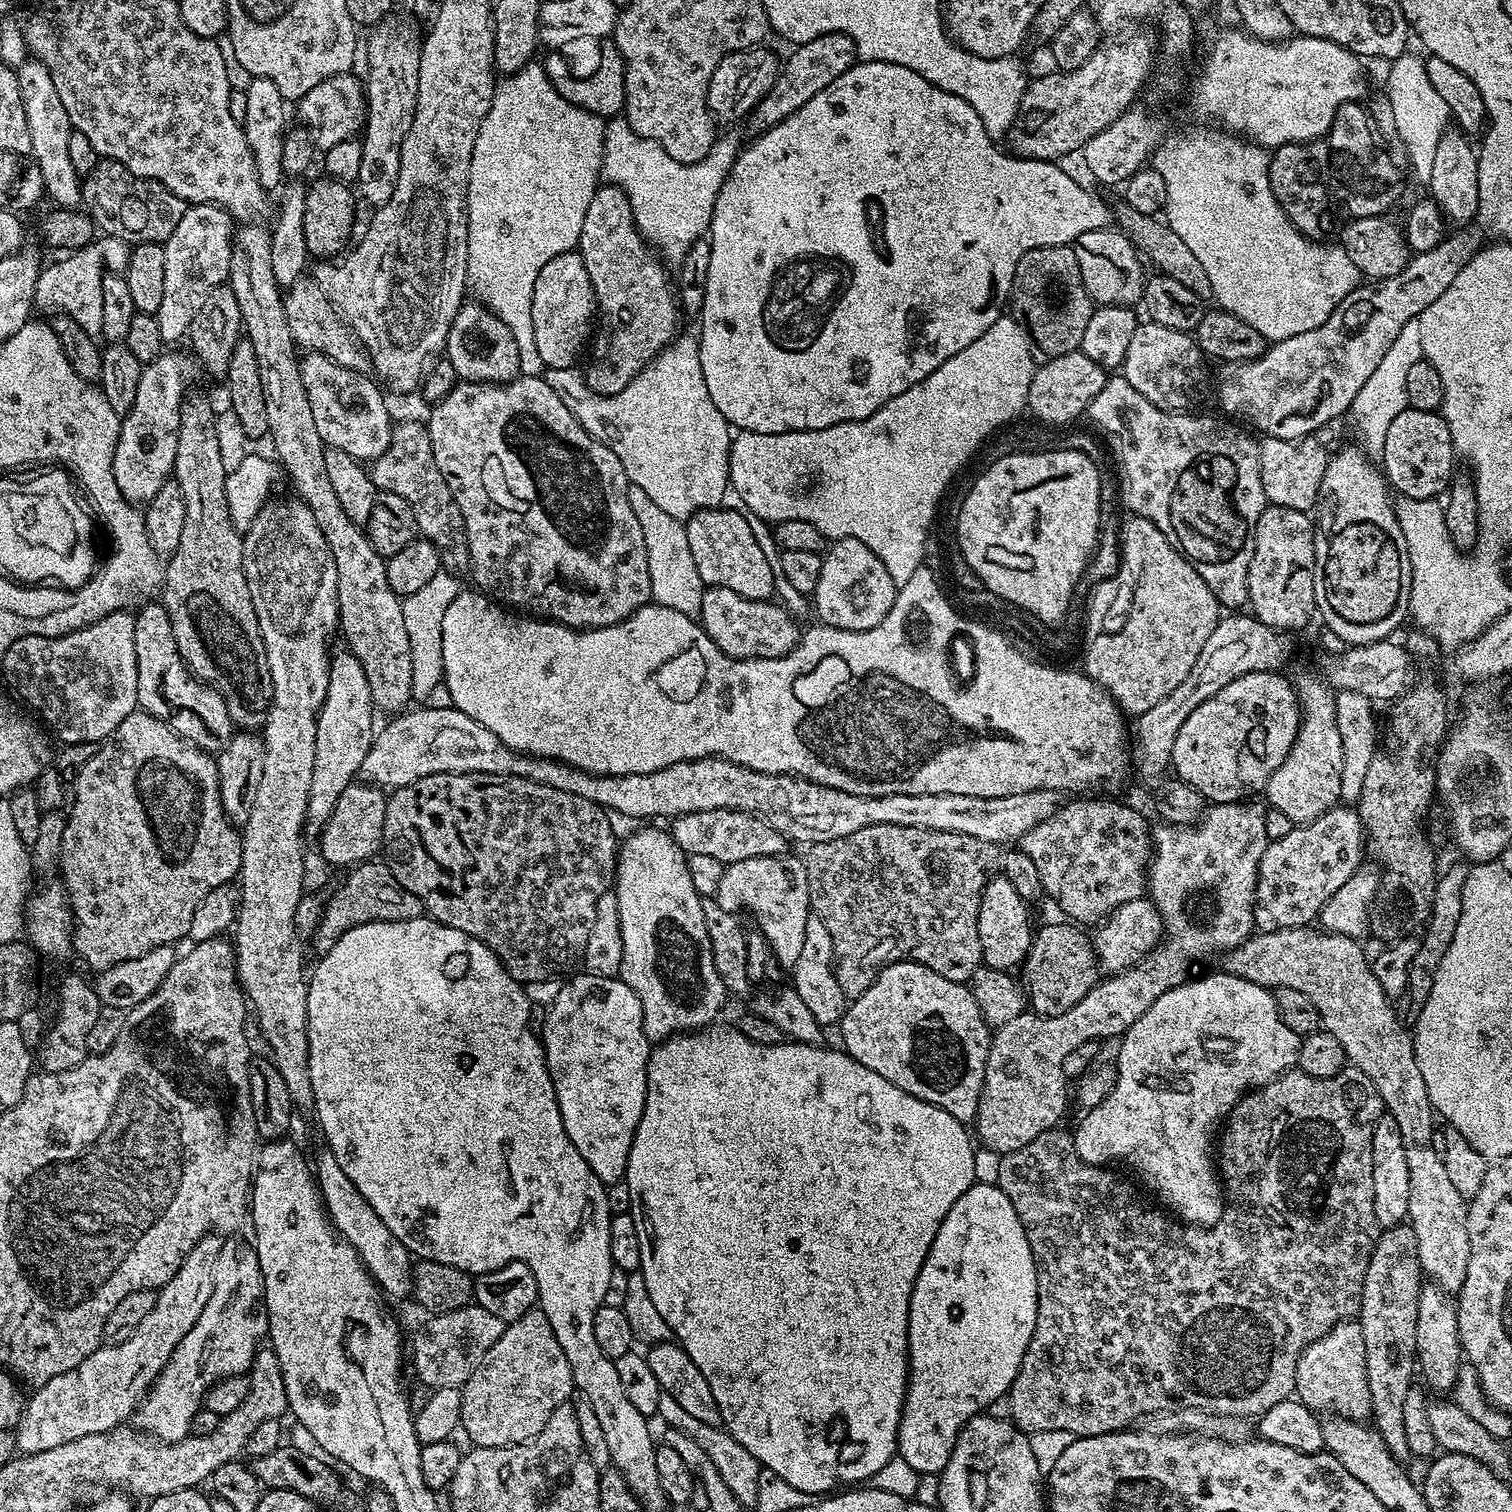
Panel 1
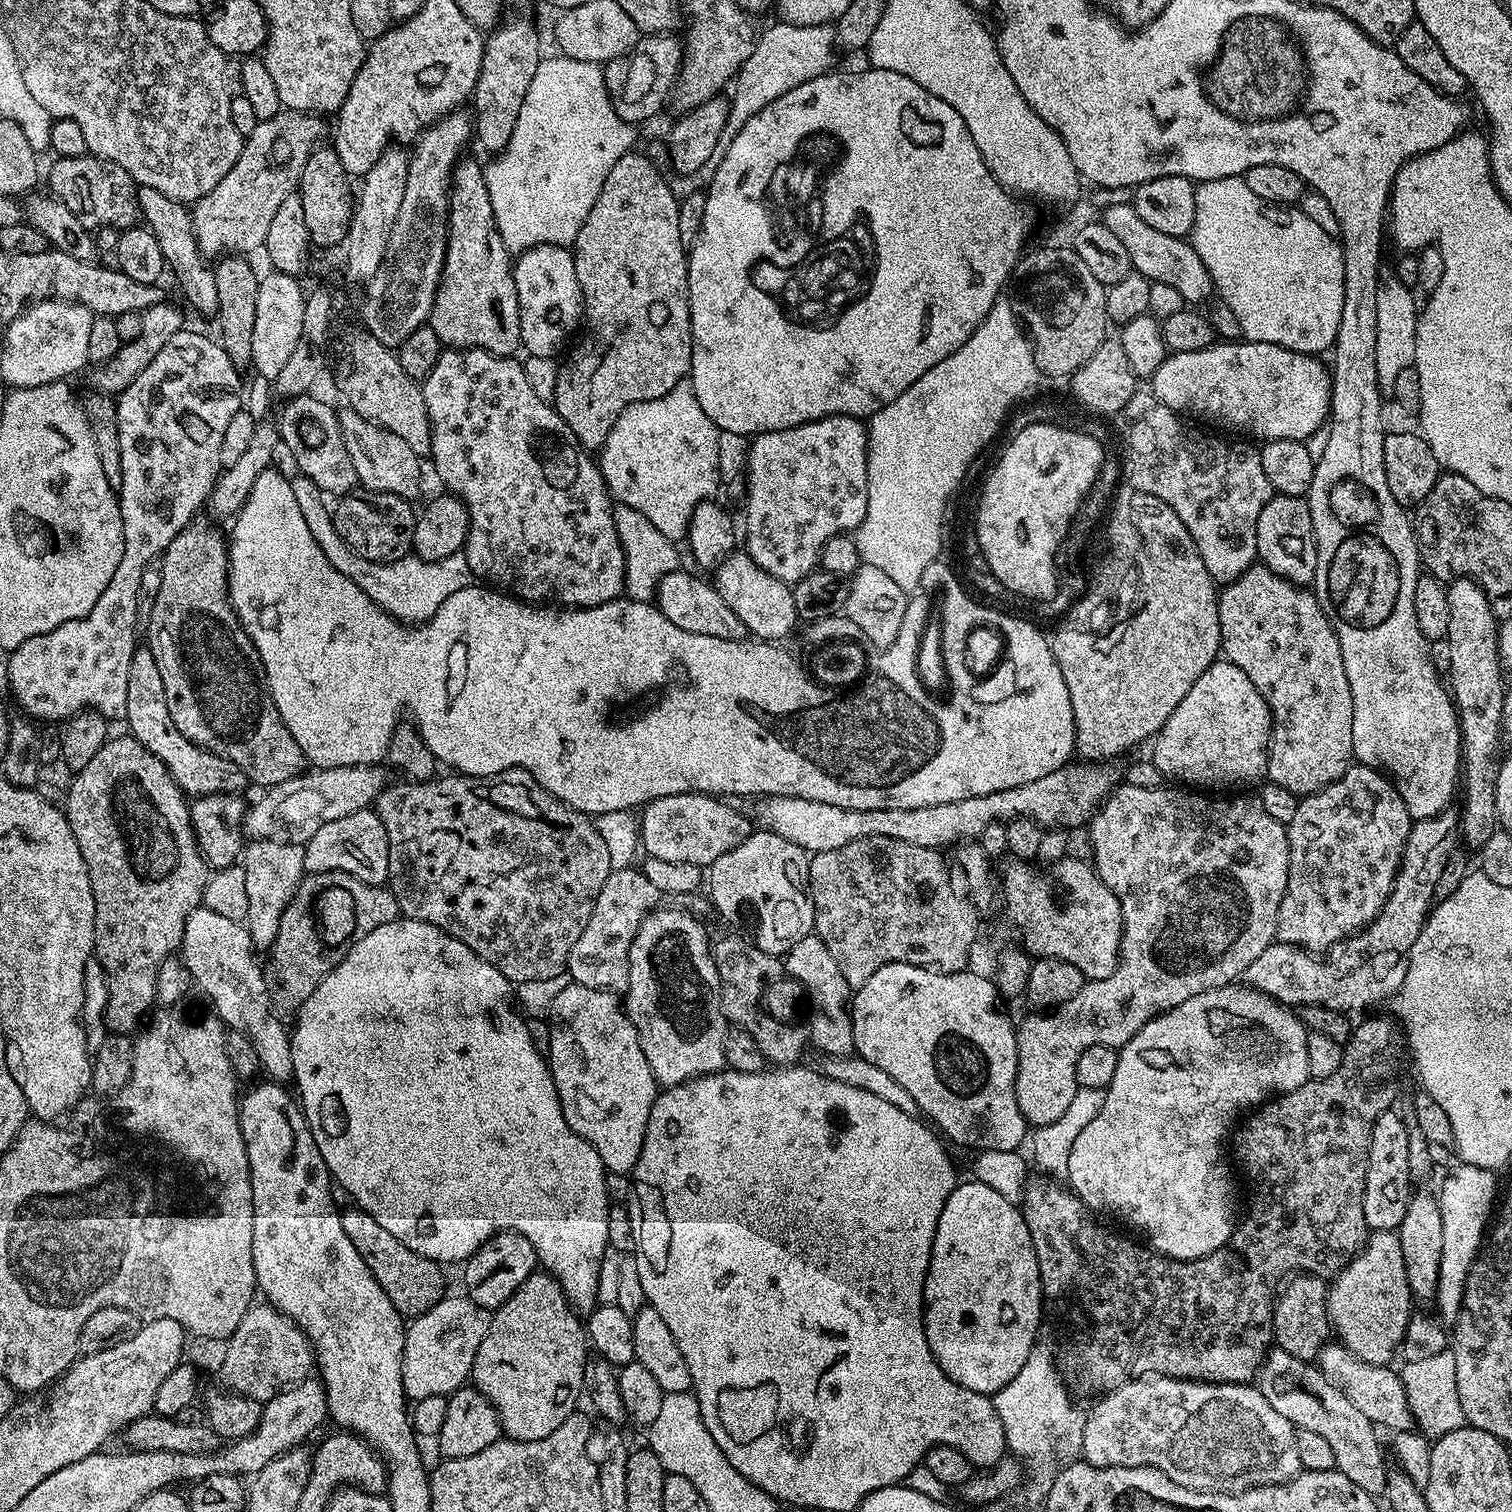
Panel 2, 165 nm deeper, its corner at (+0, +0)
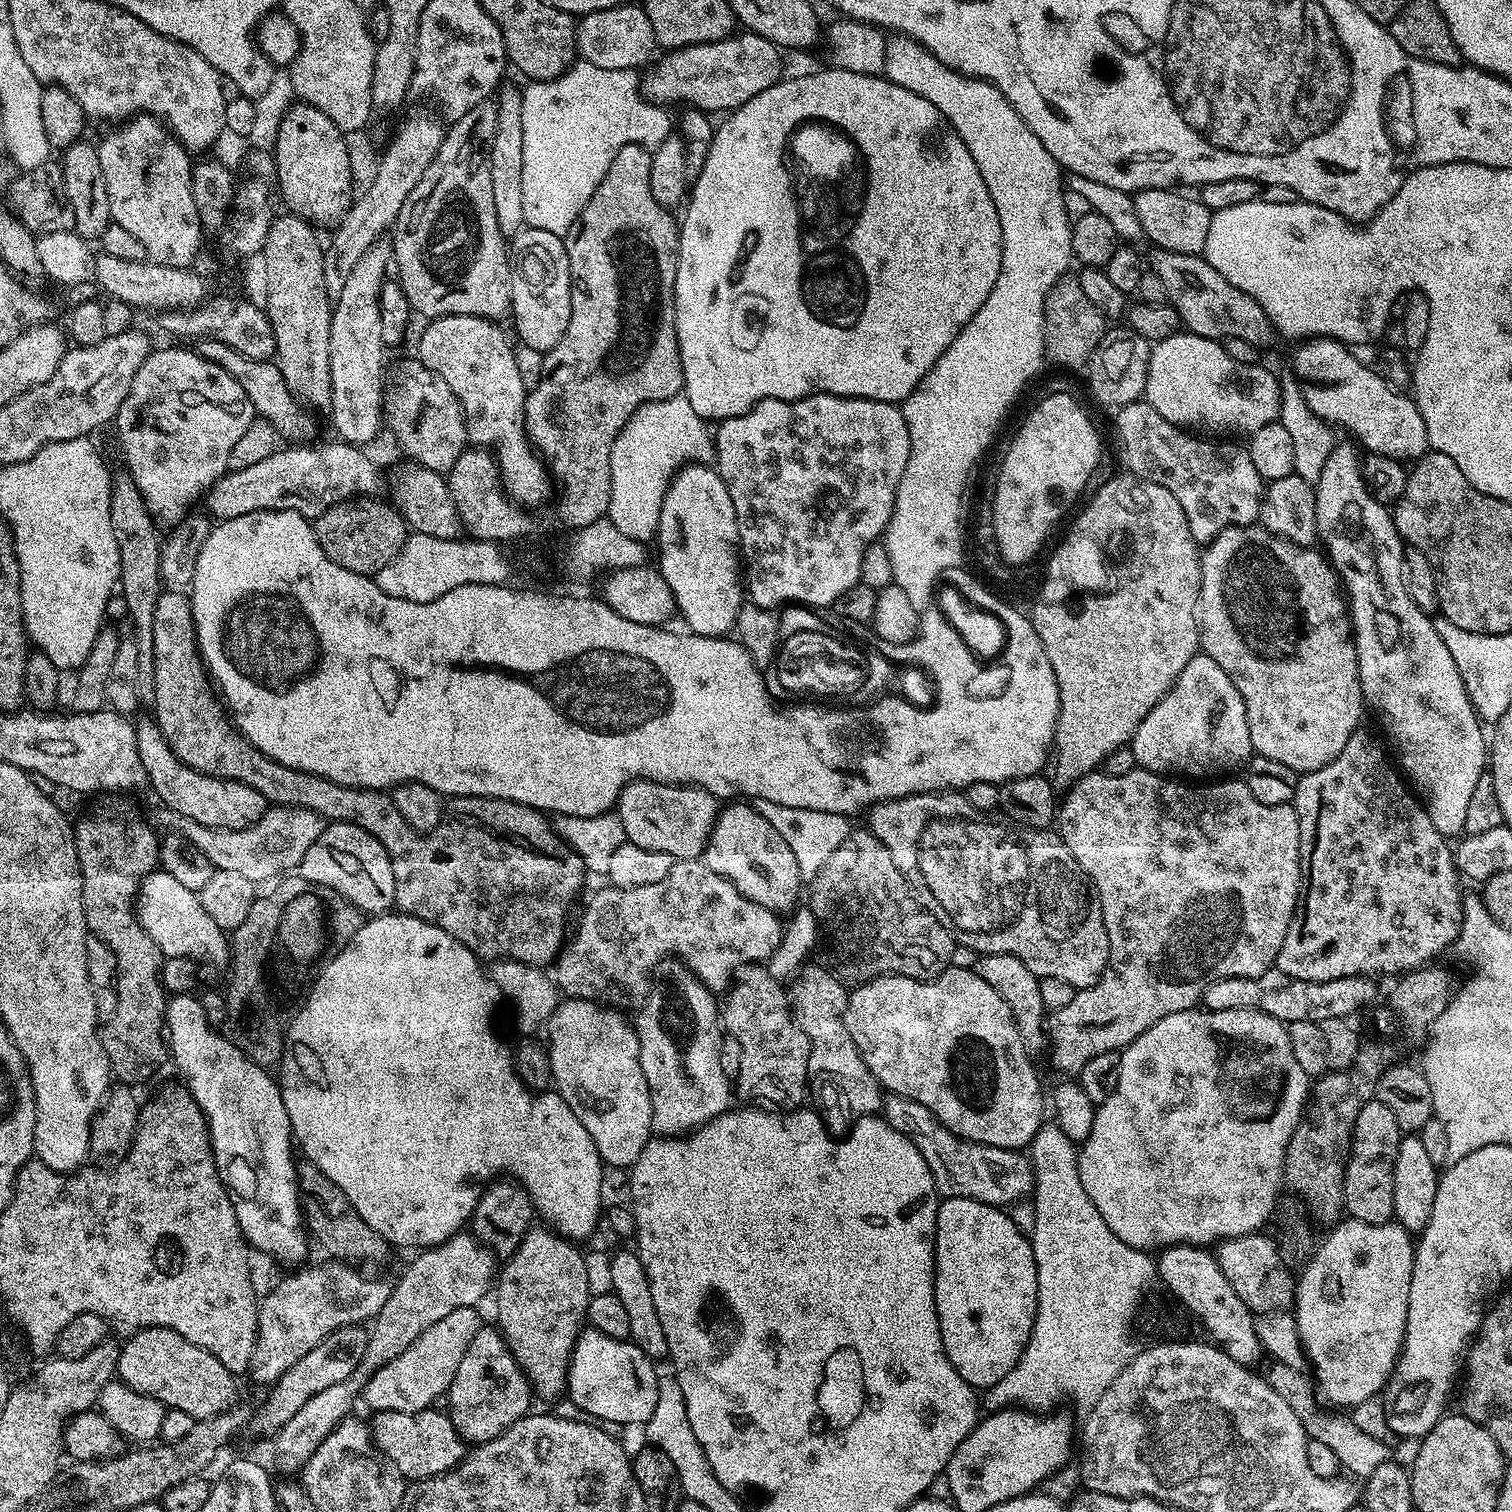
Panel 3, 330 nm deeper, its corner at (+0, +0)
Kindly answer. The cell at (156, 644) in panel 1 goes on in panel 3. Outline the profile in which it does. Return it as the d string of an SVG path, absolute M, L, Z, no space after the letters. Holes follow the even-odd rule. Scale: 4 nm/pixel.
M137 719L135 725L138 758L142 758L148 784L170 811L177 812L175 815L179 819L193 820L207 828L242 830L254 826L262 818L262 814L268 812L269 802L262 794L258 794L258 790L242 782L207 776L183 764L174 754L174 750L170 750L155 719Z

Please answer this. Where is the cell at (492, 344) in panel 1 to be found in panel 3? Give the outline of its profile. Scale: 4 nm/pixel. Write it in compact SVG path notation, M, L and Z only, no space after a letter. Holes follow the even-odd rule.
M491 99L478 102L474 110L451 121L434 162L426 166L426 174L422 174L418 186L410 190L410 198L406 198L402 210L396 215L396 223L390 232L394 272L397 272L400 289L406 294L409 309L413 313L421 312L424 318L481 316L499 321L500 316L509 315L512 303L508 285L510 248L506 237L498 230L488 161L488 145L492 143L497 122L496 105ZM436 232L444 232L444 236L436 240Z

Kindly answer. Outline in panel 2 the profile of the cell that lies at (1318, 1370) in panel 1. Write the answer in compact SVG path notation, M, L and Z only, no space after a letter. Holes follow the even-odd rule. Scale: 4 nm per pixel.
M1296 1274L1287 1284L1288 1289L1285 1292L1283 1289L1275 1297L1272 1310L1275 1347L1281 1348L1286 1354L1294 1354L1294 1358L1299 1360L1315 1361L1330 1336L1325 1281L1311 1274Z

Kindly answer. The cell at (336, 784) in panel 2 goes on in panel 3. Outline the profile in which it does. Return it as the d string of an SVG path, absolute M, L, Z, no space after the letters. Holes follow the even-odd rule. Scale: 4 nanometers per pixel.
M279 806L269 807L268 812L262 814L262 818L258 823L242 830L207 828L193 820L177 819L175 823L175 831L183 836L189 844L193 844L203 856L210 858L210 862L216 867L216 870L231 870L257 882L272 879L272 881L275 881L277 878L299 869L302 858L306 858L306 850L310 850L310 846L314 846L314 842L321 836L326 827L324 817L314 814L310 810L305 808L282 808Z

